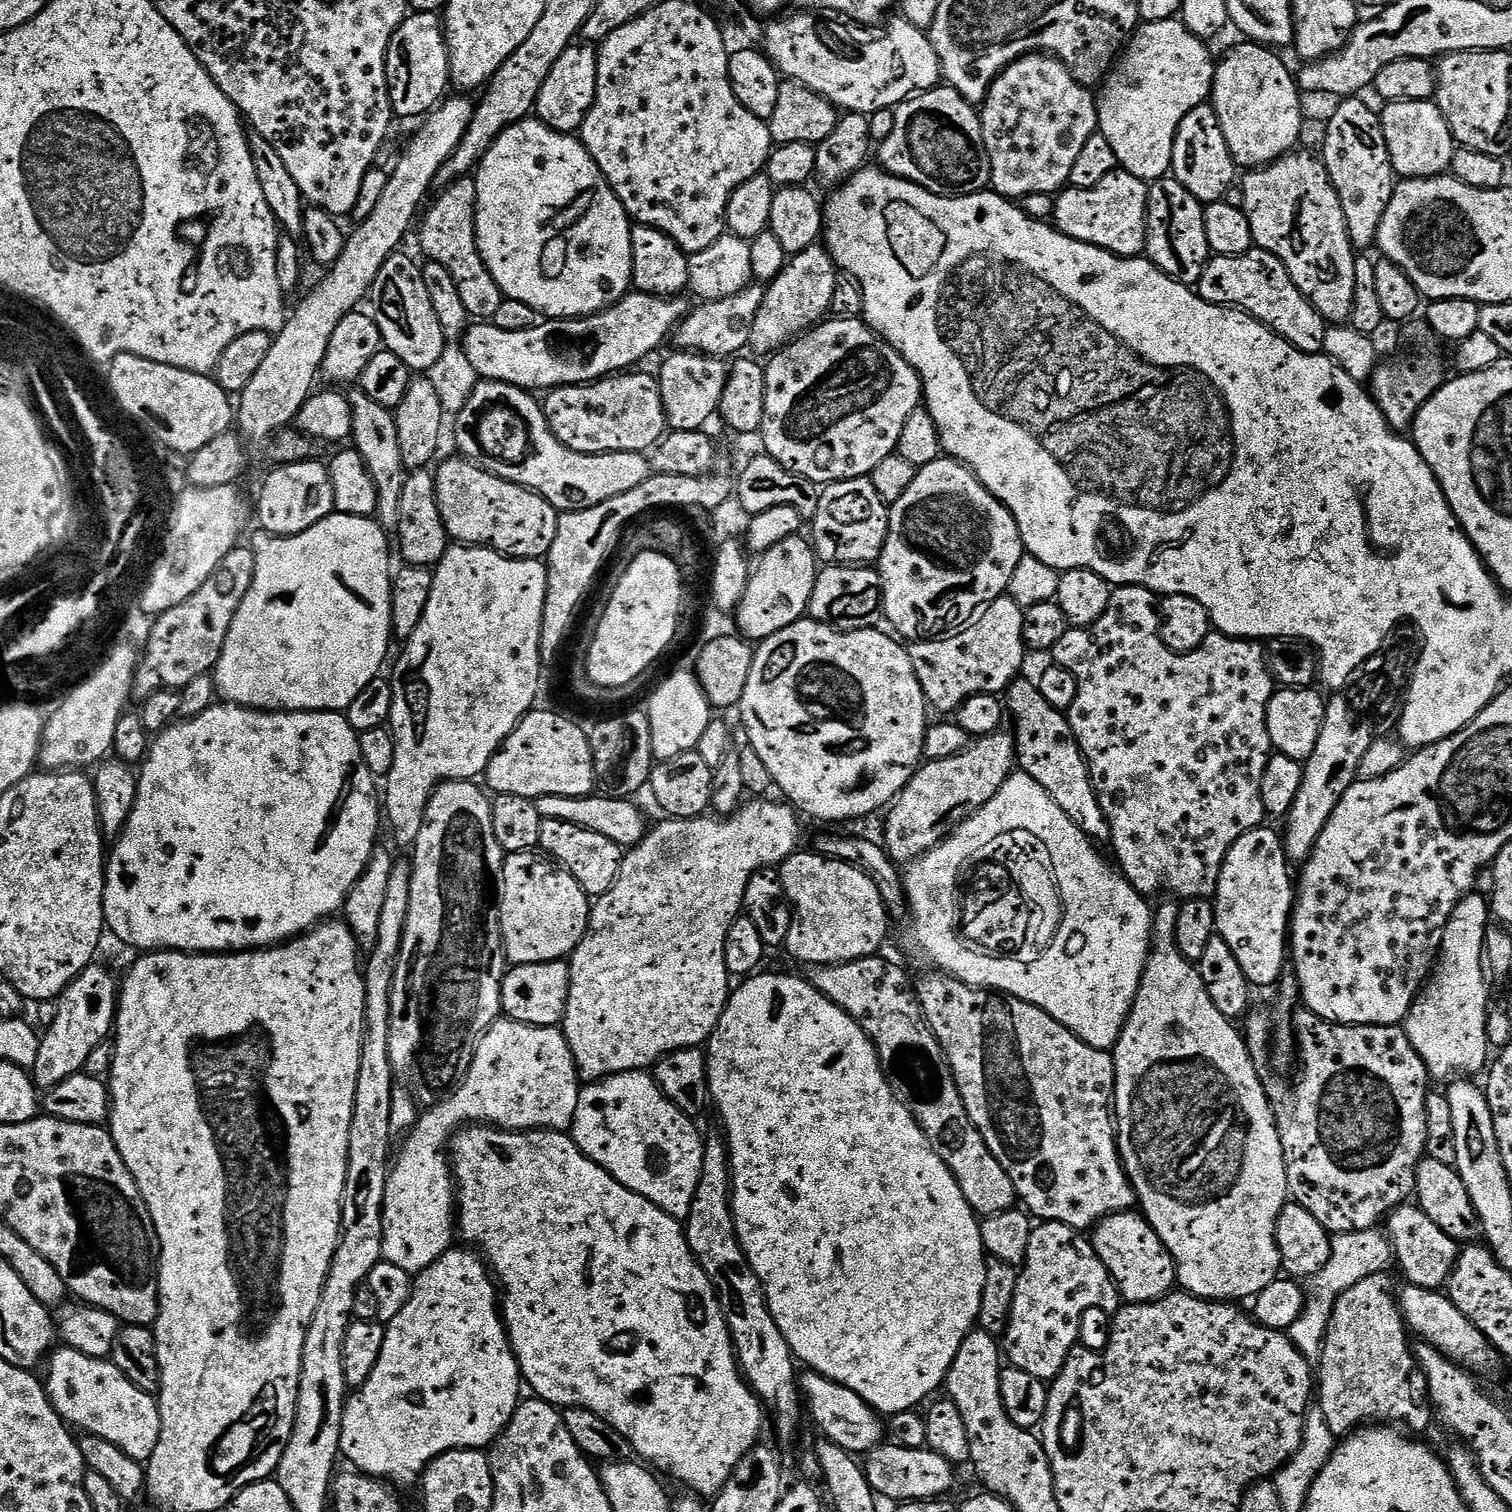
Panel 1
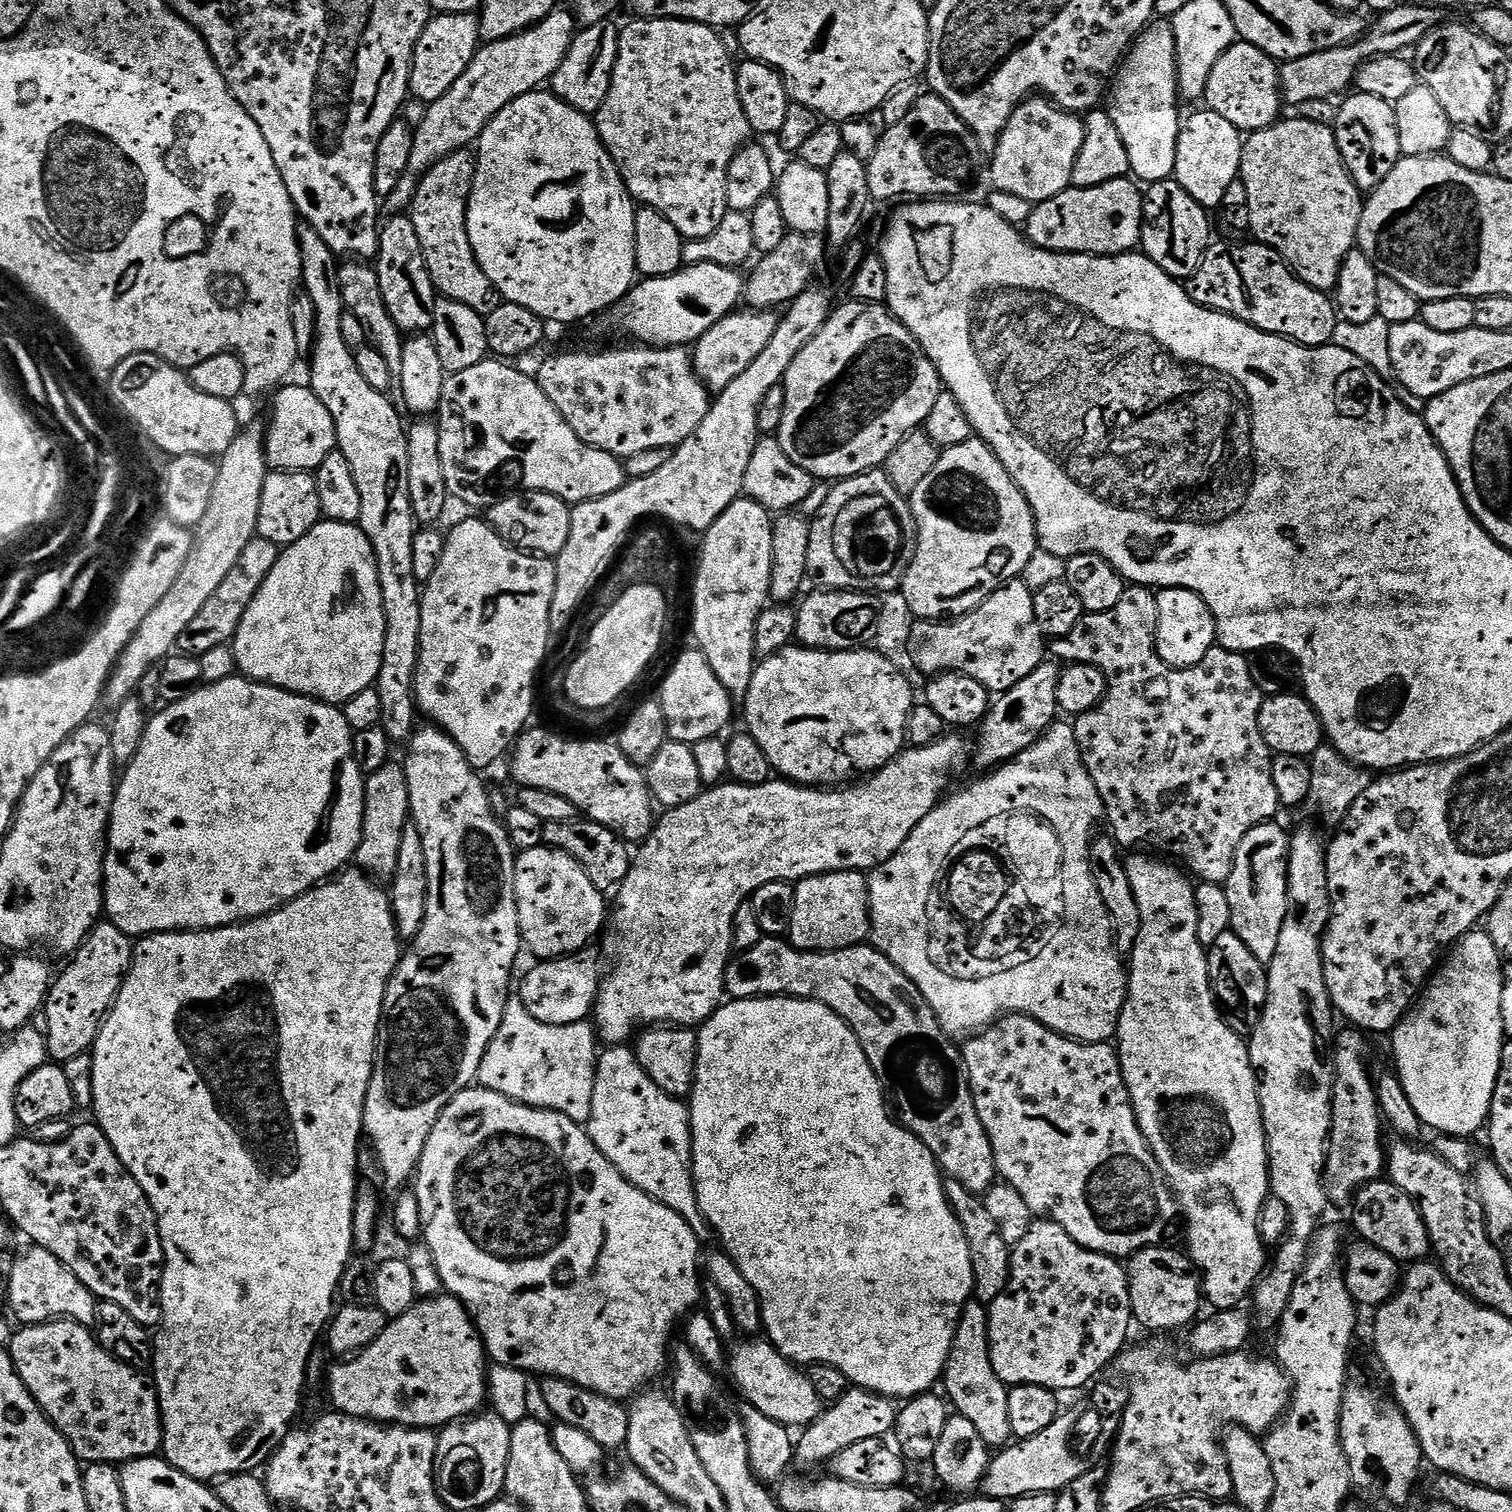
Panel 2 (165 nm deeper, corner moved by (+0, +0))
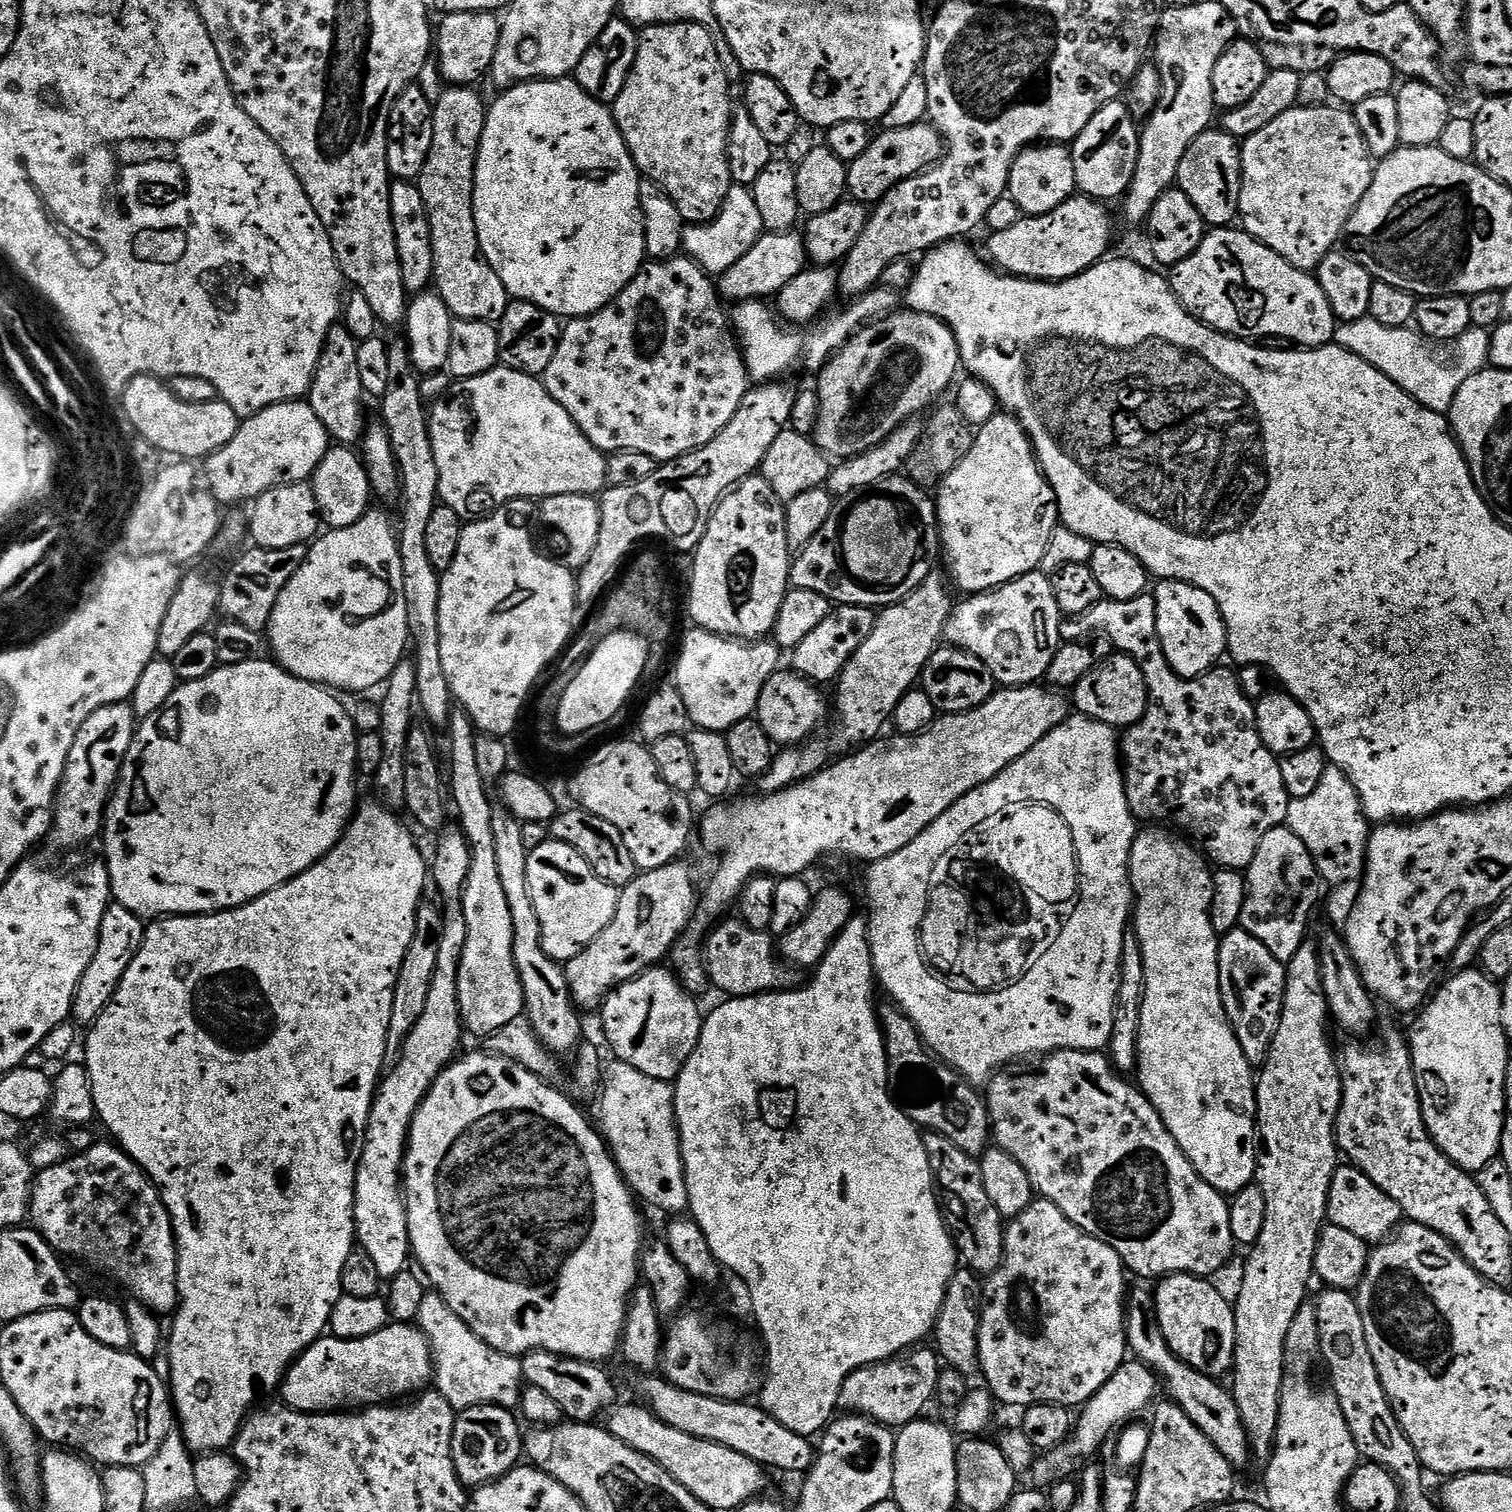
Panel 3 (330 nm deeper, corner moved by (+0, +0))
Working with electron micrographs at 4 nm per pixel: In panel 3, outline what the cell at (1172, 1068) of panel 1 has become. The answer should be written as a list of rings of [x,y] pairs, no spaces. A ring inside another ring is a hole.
[[[1141,831],[1132,841],[1132,849],[1128,855],[1128,883],[1132,885],[1134,897],[1134,939],[1140,945],[1142,966],[1144,967],[1144,993],[1140,999],[1140,1023],[1138,1024],[1138,1040],[1136,1046],[1136,1072],[1138,1087],[1144,1097],[1152,1103],[1174,1142],[1186,1154],[1186,1158],[1194,1166],[1201,1178],[1214,1186],[1214,1190],[1225,1194],[1235,1194],[1248,1187],[1256,1179],[1256,1157],[1258,1155],[1258,1133],[1256,1131],[1256,1094],[1254,1091],[1254,1068],[1249,1064],[1246,1054],[1242,1054],[1242,1046],[1238,1046],[1238,1038],[1228,1025],[1228,1015],[1224,1012],[1224,1003],[1220,993],[1220,967],[1218,966],[1218,950],[1220,941],[1218,933],[1212,929],[1210,906],[1212,905],[1212,872],[1207,859],[1187,839],[1168,832]]]

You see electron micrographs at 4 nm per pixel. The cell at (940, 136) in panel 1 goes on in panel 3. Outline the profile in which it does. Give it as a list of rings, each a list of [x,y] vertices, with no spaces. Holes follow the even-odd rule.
[[[928,122],[877,131],[870,146],[866,146],[866,150],[862,150],[862,154],[858,154],[858,158],[848,165],[847,195],[857,204],[875,206],[895,184],[931,168],[941,148],[940,133]]]

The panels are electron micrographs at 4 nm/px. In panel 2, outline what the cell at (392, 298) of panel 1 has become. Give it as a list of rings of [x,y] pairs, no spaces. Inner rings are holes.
[[[392,218],[383,225],[376,269],[387,312],[399,326],[401,333],[424,334],[431,331],[438,293],[428,273],[417,230],[407,219]]]

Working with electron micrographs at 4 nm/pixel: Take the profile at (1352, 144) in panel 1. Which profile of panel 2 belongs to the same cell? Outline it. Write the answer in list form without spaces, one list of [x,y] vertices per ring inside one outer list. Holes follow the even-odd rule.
[[[1361,92],[1349,95],[1344,102],[1337,107],[1334,125],[1338,150],[1352,181],[1359,186],[1361,193],[1371,194],[1382,182],[1386,182],[1386,174],[1390,174],[1402,158],[1396,109],[1382,98]]]

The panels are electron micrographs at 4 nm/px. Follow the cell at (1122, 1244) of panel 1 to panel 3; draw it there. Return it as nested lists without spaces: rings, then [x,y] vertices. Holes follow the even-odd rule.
[[[1186,1274],[1163,1277],[1154,1291],[1154,1319],[1168,1349],[1180,1363],[1220,1378],[1232,1367],[1236,1331],[1233,1305],[1212,1283],[1211,1279]]]

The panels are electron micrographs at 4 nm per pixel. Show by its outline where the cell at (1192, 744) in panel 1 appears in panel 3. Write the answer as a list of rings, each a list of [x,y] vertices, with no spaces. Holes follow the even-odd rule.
[[[1145,594],[1138,598],[1129,600],[1109,600],[1101,598],[1097,604],[1092,604],[1081,616],[1075,617],[1074,624],[1080,632],[1088,632],[1091,628],[1097,628],[1104,632],[1104,636],[1113,644],[1117,653],[1131,657],[1140,666],[1143,679],[1147,681],[1147,703],[1144,709],[1144,716],[1136,724],[1127,729],[1122,736],[1122,777],[1124,781],[1124,794],[1128,809],[1132,811],[1133,817],[1137,821],[1143,820],[1165,820],[1173,829],[1179,830],[1217,869],[1235,868],[1237,870],[1247,869],[1248,863],[1254,858],[1254,850],[1258,850],[1258,842],[1270,830],[1281,827],[1287,818],[1287,806],[1290,801],[1288,791],[1282,786],[1282,774],[1280,770],[1280,760],[1276,753],[1267,748],[1260,736],[1256,733],[1256,710],[1253,701],[1245,696],[1240,688],[1240,681],[1235,675],[1227,676],[1224,672],[1209,670],[1200,676],[1195,676],[1187,680],[1185,676],[1177,676],[1164,661],[1163,652],[1158,650],[1156,639],[1156,603],[1151,594]]]

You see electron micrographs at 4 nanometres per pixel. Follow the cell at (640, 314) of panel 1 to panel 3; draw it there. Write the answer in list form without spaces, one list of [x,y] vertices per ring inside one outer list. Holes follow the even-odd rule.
[[[799,231],[768,232],[758,242],[754,242],[754,246],[750,246],[750,250],[746,250],[746,254],[742,254],[738,262],[734,262],[734,266],[719,273],[719,295],[725,301],[732,300],[731,302],[763,301],[765,298],[775,297],[782,290],[782,286],[790,282],[790,278],[802,271],[805,264],[804,237]]]

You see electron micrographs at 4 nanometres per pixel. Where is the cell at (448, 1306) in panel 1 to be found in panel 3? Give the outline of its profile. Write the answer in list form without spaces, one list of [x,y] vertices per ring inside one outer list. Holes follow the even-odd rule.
[[[389,1322],[382,1330],[378,1330],[378,1334],[370,1334],[366,1338],[339,1340],[338,1337],[328,1334],[313,1342],[305,1352],[301,1352],[300,1355],[296,1357],[292,1367],[288,1370],[287,1376],[285,1376],[282,1381],[282,1393],[284,1392],[283,1403],[296,1412],[331,1412],[333,1410],[348,1410],[353,1406],[380,1406],[385,1402],[396,1402],[401,1398],[408,1398],[413,1394],[419,1393],[421,1389],[425,1387],[423,1384],[426,1383],[427,1380],[429,1383],[429,1381],[433,1379],[433,1376],[432,1351],[429,1348],[429,1342],[424,1333],[421,1332],[418,1327],[408,1322]]]

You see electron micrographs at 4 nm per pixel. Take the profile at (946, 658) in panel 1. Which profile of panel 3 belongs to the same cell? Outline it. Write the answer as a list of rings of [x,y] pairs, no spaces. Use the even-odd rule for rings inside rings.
[[[1027,572],[1001,588],[961,599],[964,601],[953,607],[944,623],[943,639],[980,660],[997,685],[1032,686],[1047,673],[1053,649],[1044,648],[1044,611],[1051,609],[1053,603],[1051,581],[1042,573]]]

